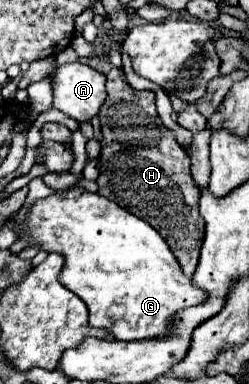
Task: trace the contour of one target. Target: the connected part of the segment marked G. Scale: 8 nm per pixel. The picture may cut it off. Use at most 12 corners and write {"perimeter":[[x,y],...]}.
{"perimeter":[[79,185],[17,235],[115,339],[205,301],[151,225]]}

